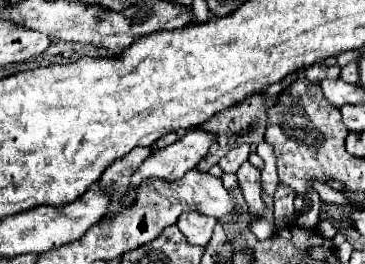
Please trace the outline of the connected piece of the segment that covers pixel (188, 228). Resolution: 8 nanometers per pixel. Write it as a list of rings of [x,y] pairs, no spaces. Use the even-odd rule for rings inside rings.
[[[195,211],[181,213],[181,217],[177,219],[179,231],[189,241],[193,241],[195,245],[207,245],[209,239],[211,239],[211,235],[213,235],[215,225],[217,225],[217,219],[201,215],[201,213],[195,213]]]

